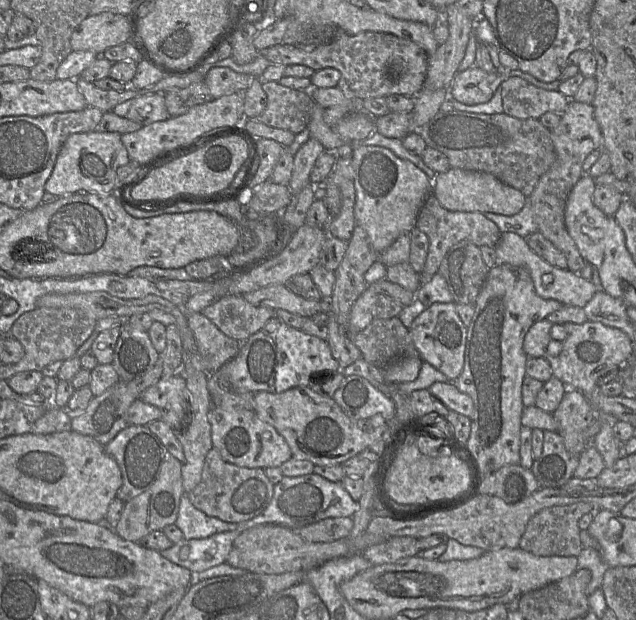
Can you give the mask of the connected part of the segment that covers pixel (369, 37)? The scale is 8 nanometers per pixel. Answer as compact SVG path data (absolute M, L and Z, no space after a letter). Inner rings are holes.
M364 31L354 35L338 34L331 42L292 45L278 44L259 54L272 64L303 65L314 71L334 68L341 73L338 88L352 100L386 97L391 94L416 97L424 88L428 55L411 40L389 33Z

